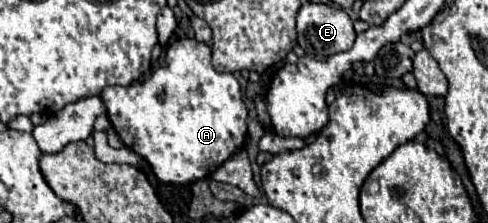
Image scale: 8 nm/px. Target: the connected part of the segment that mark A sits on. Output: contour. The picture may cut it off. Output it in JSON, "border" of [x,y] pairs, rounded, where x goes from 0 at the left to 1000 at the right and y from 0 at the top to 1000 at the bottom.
{"border":[[[402,175],[352,184],[332,291],[324,291],[303,354],[262,390],[225,390],[213,417],[205,435],[209,453],[217,444],[213,471],[230,570],[254,650],[299,713],[316,785],[336,821],[385,830],[418,803],[500,659],[508,605],[508,480],[496,453],[492,372],[475,327],[447,327],[434,300],[430,211]]]}

